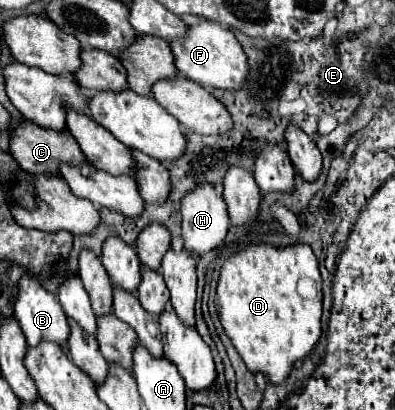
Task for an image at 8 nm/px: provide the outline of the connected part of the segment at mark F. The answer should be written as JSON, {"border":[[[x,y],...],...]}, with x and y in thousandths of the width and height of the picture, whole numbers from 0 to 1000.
{"border":[[[506,49],[496,63],[481,63],[466,93],[441,93],[430,112],[446,141],[446,166],[456,185],[501,200],[522,220],[608,220],[633,190],[628,141],[608,102],[597,98],[592,78],[572,63]]]}

